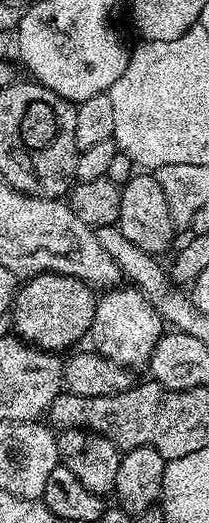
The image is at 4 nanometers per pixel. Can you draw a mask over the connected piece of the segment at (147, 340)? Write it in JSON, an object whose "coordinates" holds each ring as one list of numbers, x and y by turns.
{"coordinates":[[119,285,114,289,104,290,98,296,89,343,95,354,113,361,118,367,146,368,151,362,157,341,164,333,165,324,157,309,153,309,153,305,149,305,147,298,133,285]]}

